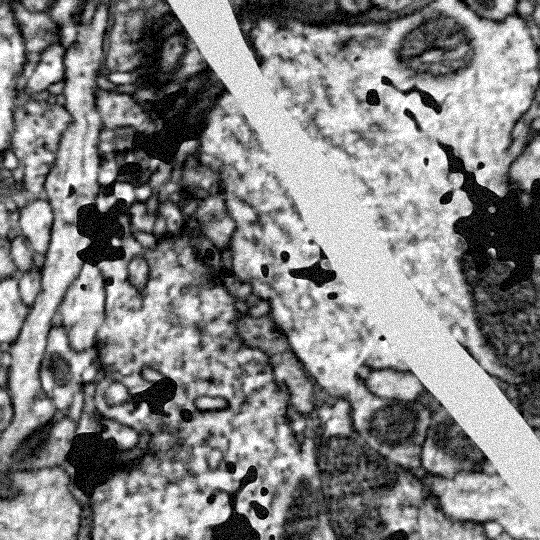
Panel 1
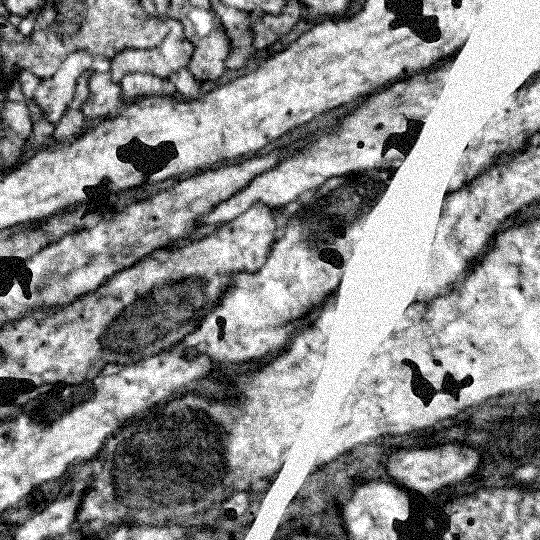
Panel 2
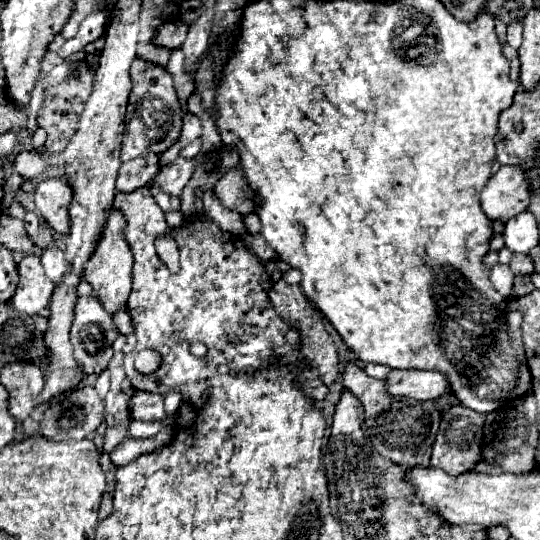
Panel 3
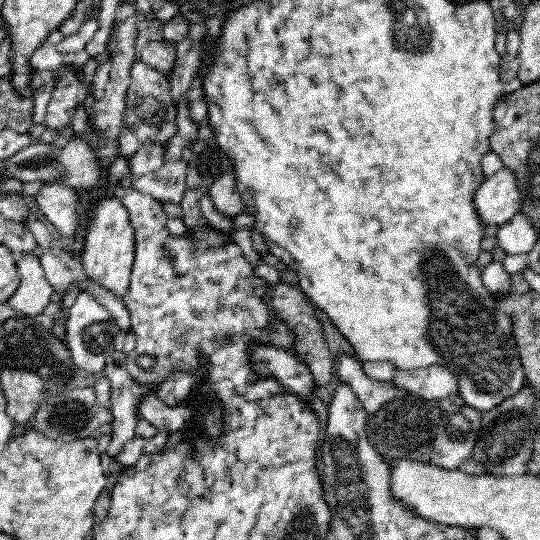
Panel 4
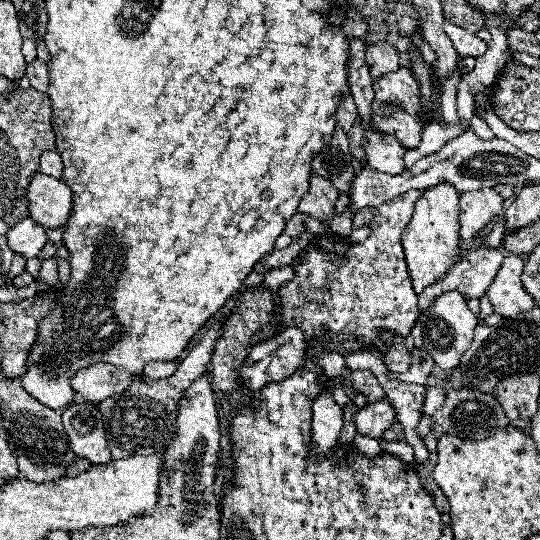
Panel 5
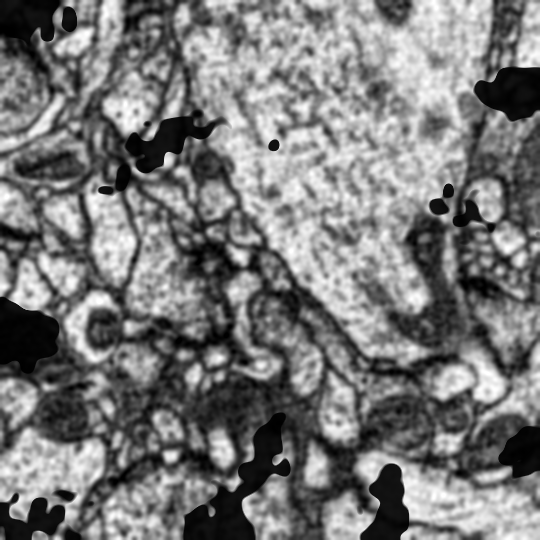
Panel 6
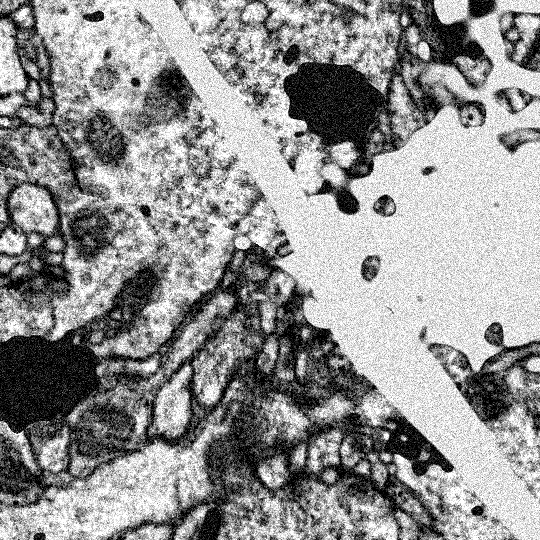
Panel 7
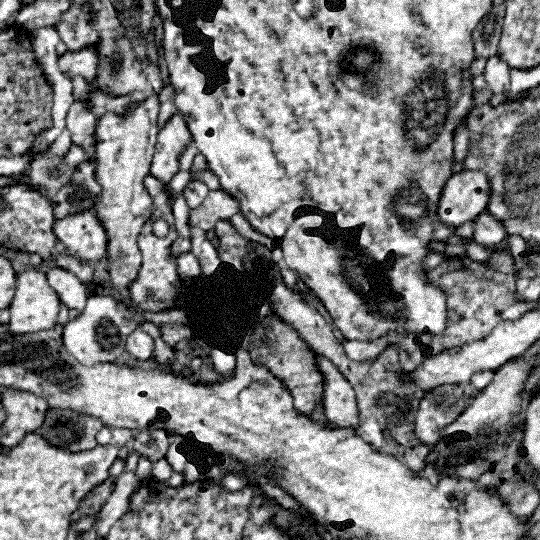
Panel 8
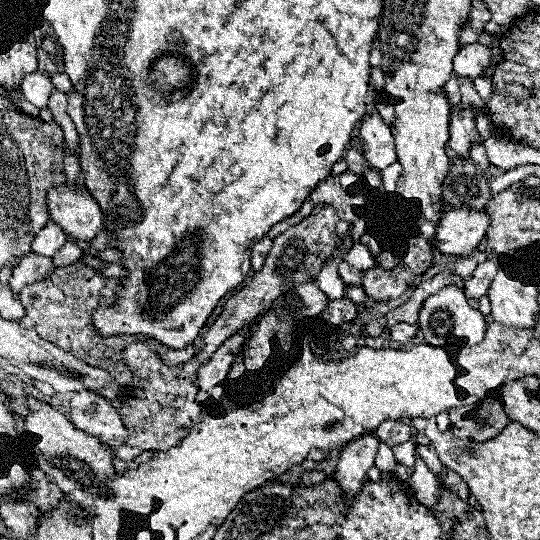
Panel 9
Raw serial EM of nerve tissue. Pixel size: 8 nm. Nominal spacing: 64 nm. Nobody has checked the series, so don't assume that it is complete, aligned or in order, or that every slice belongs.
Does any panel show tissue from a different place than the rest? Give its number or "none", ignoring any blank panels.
2

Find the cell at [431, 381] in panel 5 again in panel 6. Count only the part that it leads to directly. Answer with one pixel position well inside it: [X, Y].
[107, 406]

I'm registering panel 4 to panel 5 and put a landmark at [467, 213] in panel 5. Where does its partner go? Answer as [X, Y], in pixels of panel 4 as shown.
[72, 213]

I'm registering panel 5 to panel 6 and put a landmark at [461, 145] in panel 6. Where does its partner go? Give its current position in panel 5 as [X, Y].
[78, 145]

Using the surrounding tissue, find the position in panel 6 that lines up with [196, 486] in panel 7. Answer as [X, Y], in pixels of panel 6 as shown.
[305, 475]

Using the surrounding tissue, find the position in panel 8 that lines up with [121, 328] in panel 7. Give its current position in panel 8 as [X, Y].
[385, 316]

